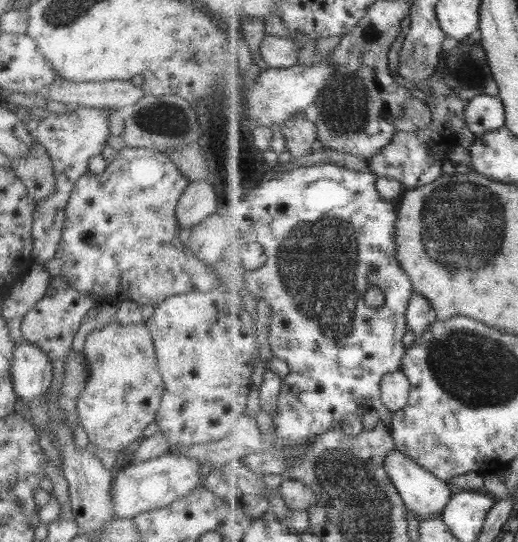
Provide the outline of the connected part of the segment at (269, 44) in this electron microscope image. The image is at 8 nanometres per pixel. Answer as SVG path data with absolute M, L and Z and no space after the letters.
M266 34L261 42L262 65L271 68L288 68L298 63L301 49L295 39Z

